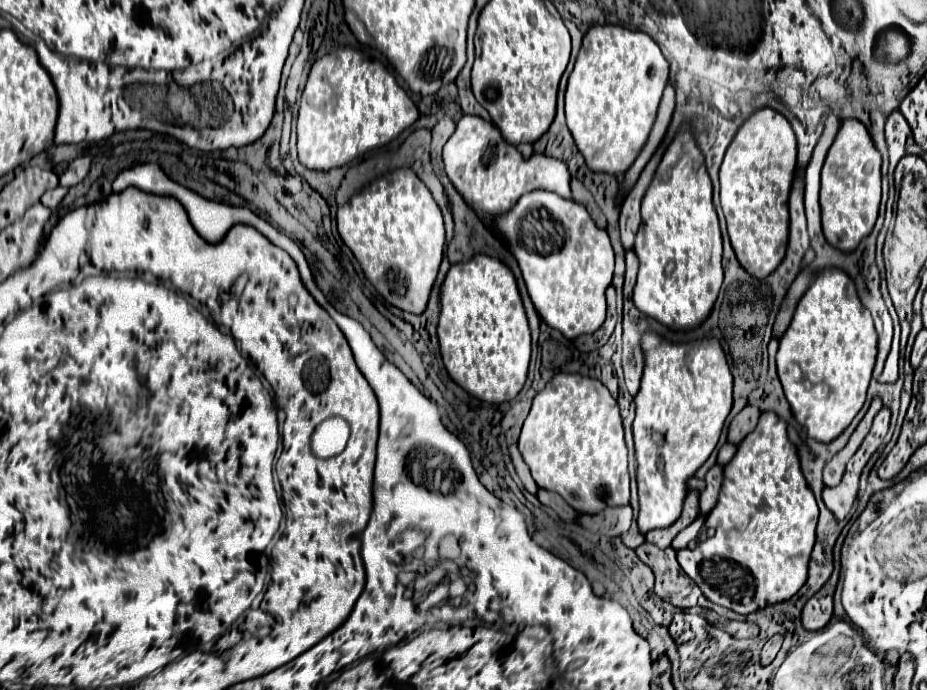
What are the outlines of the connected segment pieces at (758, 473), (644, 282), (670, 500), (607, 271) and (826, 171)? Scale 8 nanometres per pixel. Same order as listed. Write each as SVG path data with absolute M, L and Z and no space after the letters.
M762 411L756 429L744 437L732 461L724 467L718 503L704 523L706 529L714 533L694 547L680 549L678 563L712 603L748 615L766 605L790 599L804 585L816 523L818 505L802 475L796 445L792 445L786 435L786 421L772 411Z
M684 121L684 133L680 133L680 137L676 137L676 141L668 145L654 173L654 179L644 195L642 223L636 233L634 253L640 261L638 281L632 297L636 307L648 317L660 321L662 325L668 325L670 329L698 327L708 317L718 297L724 271L722 271L722 237L720 237L718 217L712 205L712 181L706 169L704 153L698 147L688 121Z
M646 331L640 339L644 353L644 375L640 391L634 397L636 419L634 419L634 445L636 445L636 481L640 495L638 529L648 533L652 529L670 527L682 511L686 497L686 481L714 451L722 425L732 409L732 373L724 355L722 345L716 339L698 339L690 343L670 343L654 331Z
M534 191L526 193L514 209L504 215L492 215L490 225L506 249L516 257L522 277L526 281L530 299L540 313L540 317L558 329L566 339L576 339L578 335L594 333L602 327L606 319L606 297L604 291L612 283L614 273L614 251L610 237L604 229L598 229L582 203L572 199L562 199L556 193Z
M846 119L826 155L822 167L820 187L820 209L822 209L822 231L826 241L840 251L854 251L858 243L872 231L878 207L882 199L882 175L880 175L880 153L858 119Z

